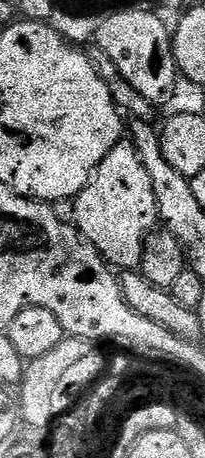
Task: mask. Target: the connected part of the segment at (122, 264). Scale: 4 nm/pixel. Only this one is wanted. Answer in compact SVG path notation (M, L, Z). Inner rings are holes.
M124 139L116 143L113 151L101 159L90 183L74 198L73 204L75 228L108 265L119 271L135 271L142 266L143 245L160 219L153 183L149 183L149 171L145 171L134 141Z

